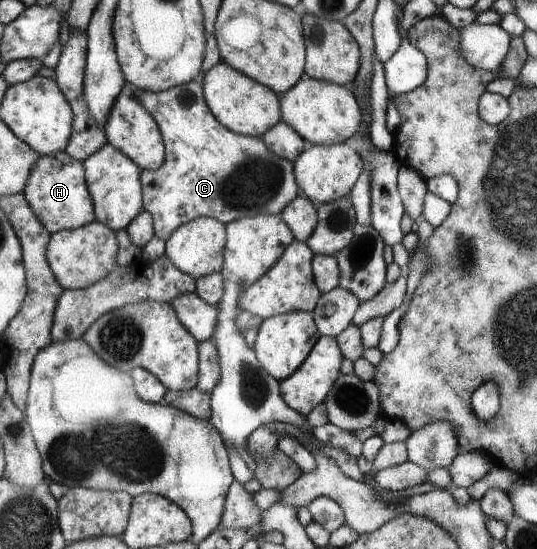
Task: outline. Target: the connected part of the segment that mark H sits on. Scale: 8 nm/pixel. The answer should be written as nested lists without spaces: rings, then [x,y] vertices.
[[[63,151],[40,155],[29,170],[29,178],[22,190],[23,196],[33,209],[33,214],[51,233],[60,230],[73,230],[95,221],[93,199],[85,182],[85,169],[82,162],[71,158]]]

